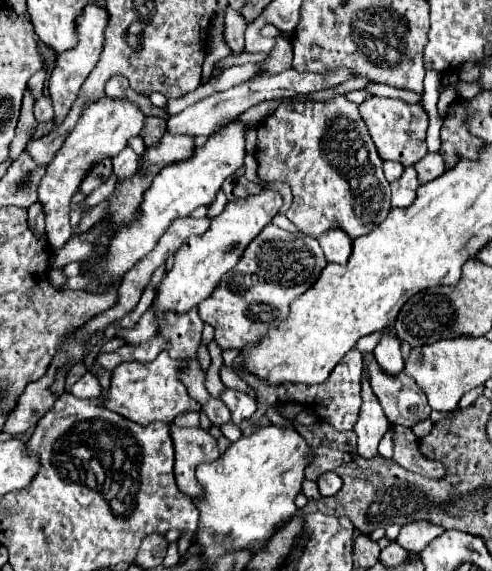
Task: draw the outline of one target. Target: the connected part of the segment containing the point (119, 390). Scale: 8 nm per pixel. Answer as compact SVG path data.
M162 351L152 363L122 363L112 371L110 389L106 391L104 407L134 421L140 425L148 425L152 421L168 421L186 411L200 411L200 405L188 397L186 387L178 381L176 369L182 367L182 361L174 361Z

